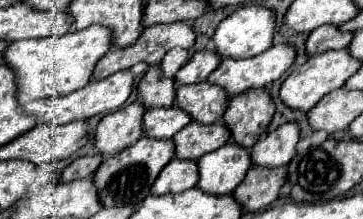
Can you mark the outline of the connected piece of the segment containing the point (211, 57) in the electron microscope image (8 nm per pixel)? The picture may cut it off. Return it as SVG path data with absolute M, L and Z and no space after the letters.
M203 50L197 52L185 66L181 66L175 74L175 82L177 84L197 84L197 82L205 82L207 76L213 72L213 68L217 68L217 64L221 62L219 54Z

